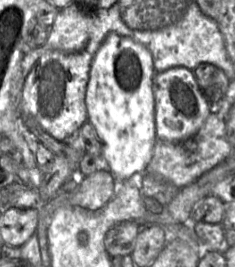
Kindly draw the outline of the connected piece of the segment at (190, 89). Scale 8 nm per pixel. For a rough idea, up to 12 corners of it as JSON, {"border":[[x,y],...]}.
{"border":[[193,71],[153,79],[157,140],[193,136],[212,111]]}

